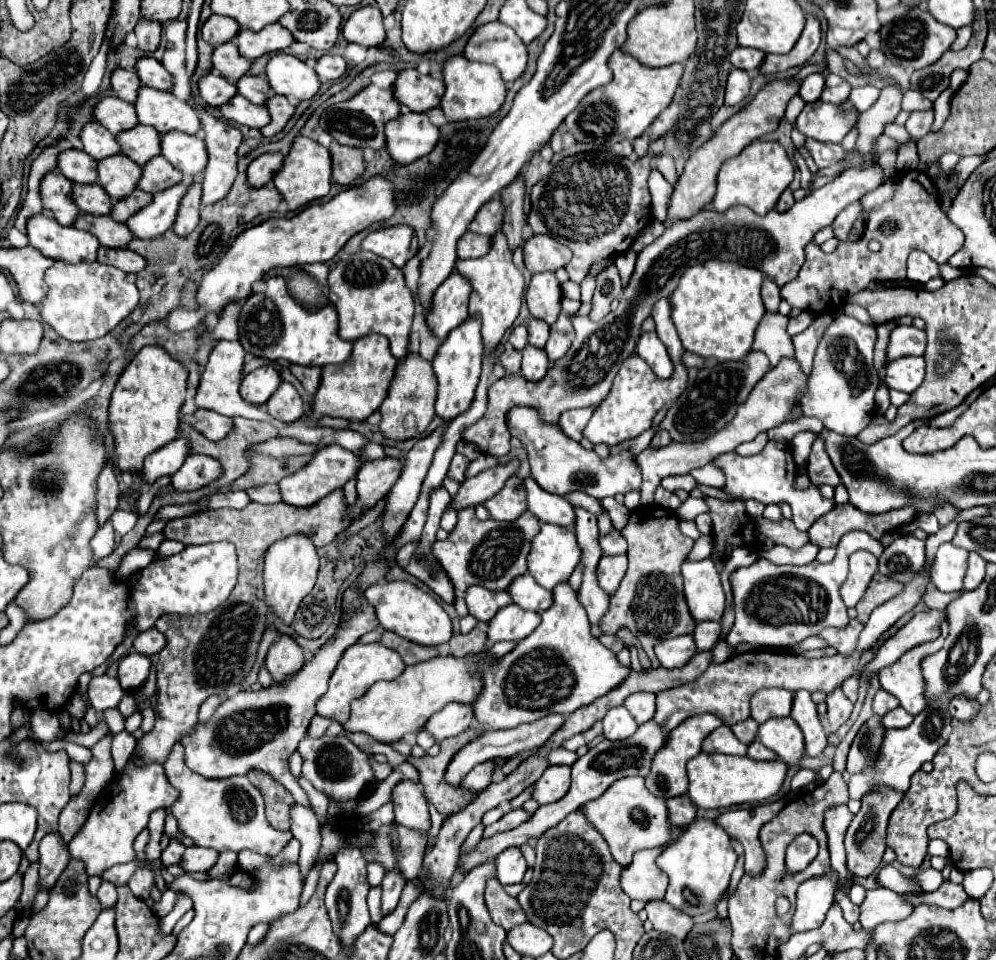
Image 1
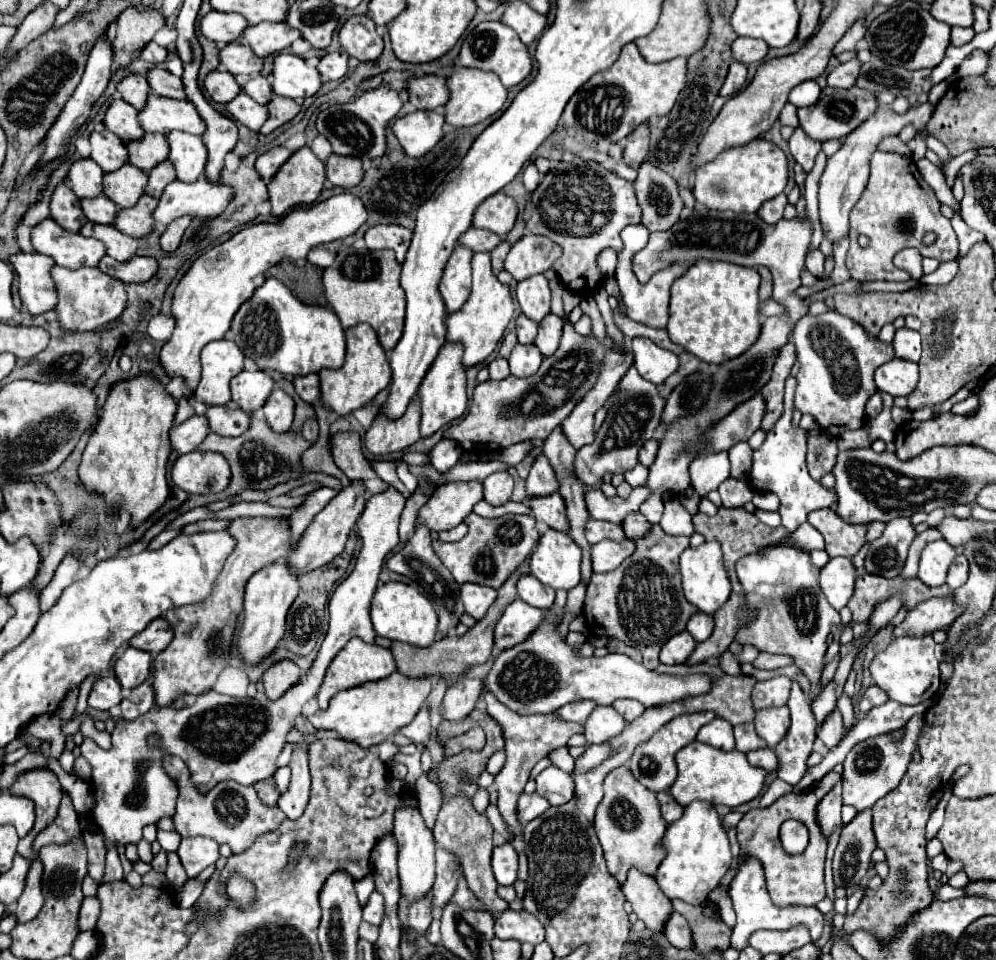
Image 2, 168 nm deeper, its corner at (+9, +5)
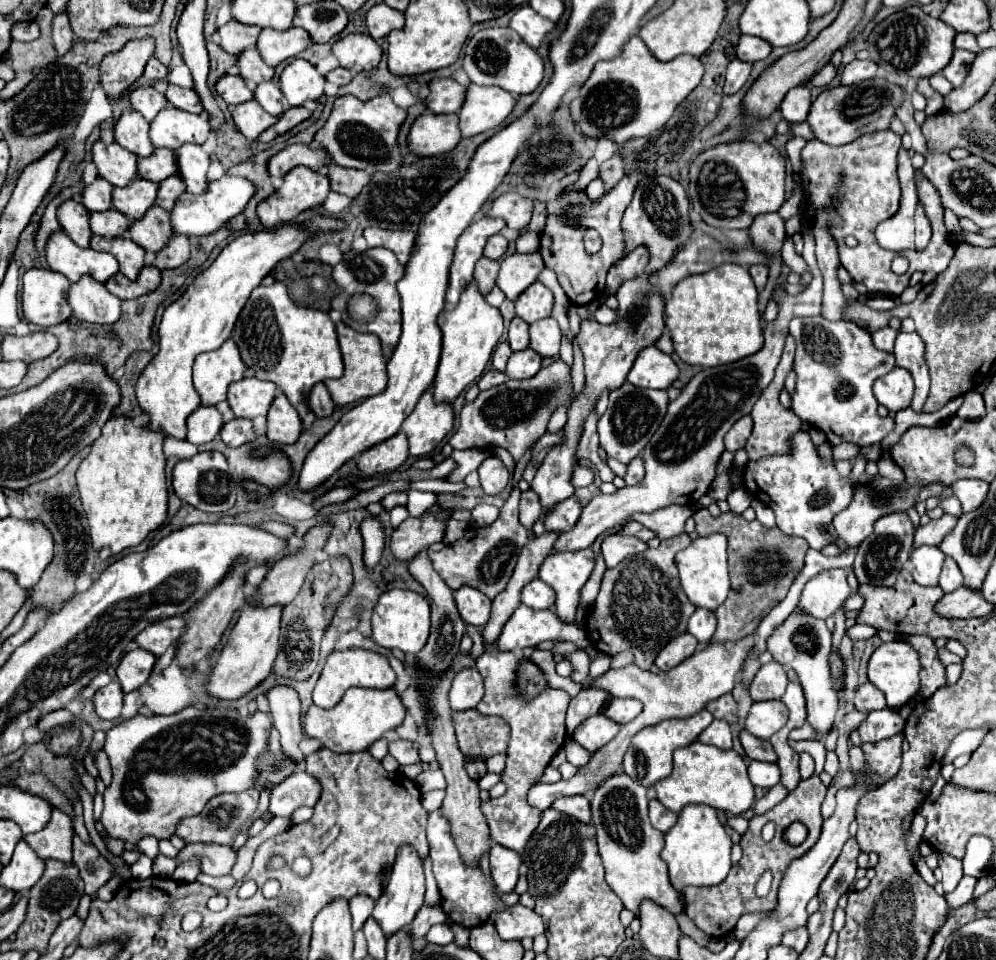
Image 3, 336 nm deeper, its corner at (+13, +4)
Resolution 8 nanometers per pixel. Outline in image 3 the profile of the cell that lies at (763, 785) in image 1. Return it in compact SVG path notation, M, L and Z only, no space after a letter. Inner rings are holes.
M700 741L674 751L674 769L666 779L652 785L656 799L670 811L680 813L684 805L710 805L718 811L742 815L754 805L754 785L748 779L744 759L734 751L708 747Z

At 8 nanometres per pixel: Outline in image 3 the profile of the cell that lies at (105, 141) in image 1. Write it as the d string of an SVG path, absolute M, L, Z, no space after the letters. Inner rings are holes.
M98 141L92 149L92 159L100 171L100 177L116 187L126 187L136 177L138 157L124 151L116 141Z

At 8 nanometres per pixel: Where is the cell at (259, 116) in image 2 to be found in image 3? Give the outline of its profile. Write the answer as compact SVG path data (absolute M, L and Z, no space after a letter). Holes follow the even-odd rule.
M248 101L248 103L236 105L234 111L232 111L232 117L234 117L234 123L236 123L238 131L250 141L258 139L258 135L262 131L266 131L268 127L272 127L276 123L276 119L278 119L278 117L268 115L260 107L260 103L256 103L256 101Z

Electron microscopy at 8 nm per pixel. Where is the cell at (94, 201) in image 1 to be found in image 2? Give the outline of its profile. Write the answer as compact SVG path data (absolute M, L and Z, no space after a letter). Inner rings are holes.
M104 194L100 198L84 198L80 202L82 206L82 212L84 216L90 220L90 222L96 222L96 224L112 224L118 208L112 200L108 200Z

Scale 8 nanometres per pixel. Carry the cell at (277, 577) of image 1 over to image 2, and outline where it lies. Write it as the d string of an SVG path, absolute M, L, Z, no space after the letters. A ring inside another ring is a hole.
M270 562L262 570L258 570L246 584L244 596L244 626L238 640L238 650L244 662L256 664L262 656L268 656L286 630L286 614L298 594L298 578L288 570L288 562Z

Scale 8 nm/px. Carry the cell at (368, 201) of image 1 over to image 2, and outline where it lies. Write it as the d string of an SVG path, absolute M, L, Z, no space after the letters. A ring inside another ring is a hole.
M342 192L318 204L298 206L274 224L260 222L246 226L226 242L198 256L174 292L172 316L176 318L176 330L160 352L160 362L166 372L170 376L182 376L192 392L200 380L200 350L208 342L224 338L232 316L254 292L252 278L282 258L292 256L292 260L304 260L312 248L354 234L366 222L366 216L364 202L350 192Z

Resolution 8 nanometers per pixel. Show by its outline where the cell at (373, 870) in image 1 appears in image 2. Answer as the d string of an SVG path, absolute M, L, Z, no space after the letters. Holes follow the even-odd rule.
M366 874L364 878L356 880L356 894L358 894L358 900L360 900L362 906L368 902L368 896L372 894L372 890L374 890L374 878L372 878L372 874Z

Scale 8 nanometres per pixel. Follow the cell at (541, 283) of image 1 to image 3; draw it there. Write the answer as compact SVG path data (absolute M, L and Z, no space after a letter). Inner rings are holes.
M536 281L516 299L516 315L526 323L534 323L538 319L548 317L552 313L552 305L554 305L552 291L544 287L540 281Z

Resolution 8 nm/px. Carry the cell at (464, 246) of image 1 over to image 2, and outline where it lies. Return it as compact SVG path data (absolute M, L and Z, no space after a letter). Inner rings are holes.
M472 228L468 230L468 234L460 236L460 246L468 246L472 252L490 252L496 244L500 242L500 236L488 230L478 230Z

